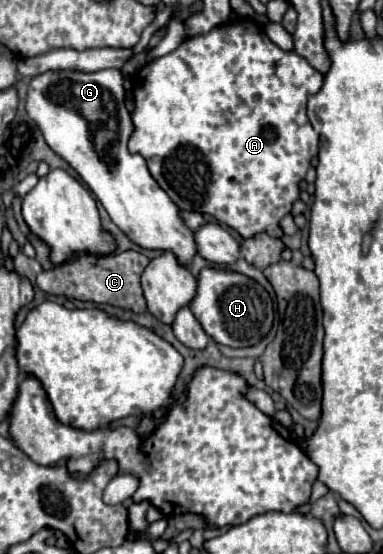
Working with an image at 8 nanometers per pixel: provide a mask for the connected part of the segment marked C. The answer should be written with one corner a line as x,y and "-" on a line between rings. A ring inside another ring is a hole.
116,252
114,256
108,258
92,258
88,254
78,256
72,264
66,264
64,268
58,270
44,270
38,274
36,284
42,292
54,294
54,296
66,296
66,298
76,298
82,302
96,302
96,304
110,304
118,308
132,310
136,314
146,312
146,300
142,296
140,288
140,276
146,270
146,264
150,260
140,254
140,252

